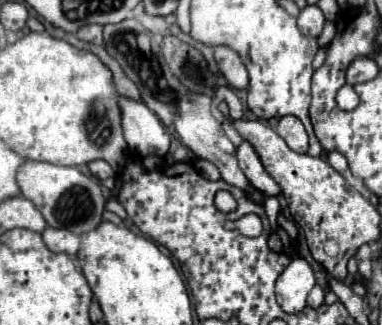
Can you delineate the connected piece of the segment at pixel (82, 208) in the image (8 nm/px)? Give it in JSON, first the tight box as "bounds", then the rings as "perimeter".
{"bounds":[17,160,105,234],"perimeter":[[[29,160],[17,170],[17,184],[21,194],[41,210],[51,228],[65,228],[75,234],[85,234],[87,230],[95,230],[101,222],[101,214],[105,210],[101,184],[95,176],[85,176],[73,166],[55,166]]]}

